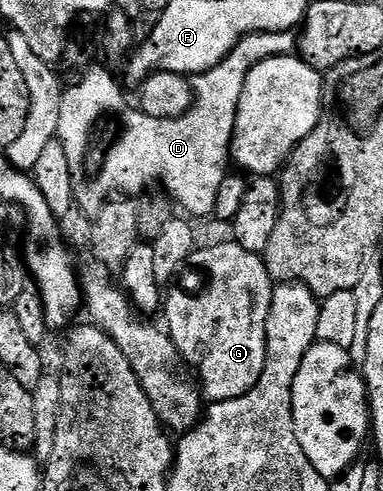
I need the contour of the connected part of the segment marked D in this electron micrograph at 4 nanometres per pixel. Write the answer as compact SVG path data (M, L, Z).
M294 32L249 34L237 42L219 66L194 78L191 107L177 119L153 119L142 111L125 114L123 134L108 151L103 170L95 186L87 193L88 203L95 207L101 199L118 193L139 195L154 186L151 185L154 181L160 181L164 185L162 188L176 202L179 200L193 216L212 216L217 195L229 176L227 165L231 137L235 133L235 116L248 71L265 59L285 57L294 54L296 49L297 37Z

